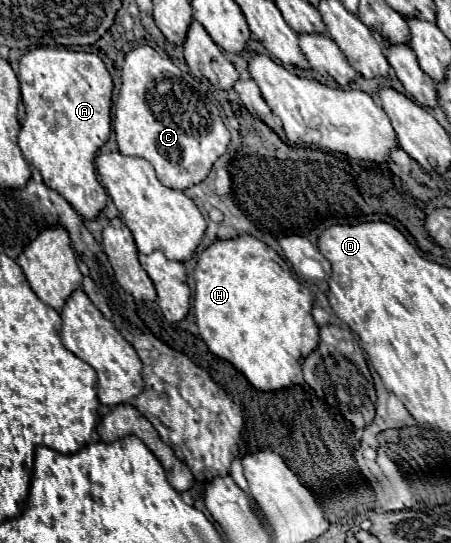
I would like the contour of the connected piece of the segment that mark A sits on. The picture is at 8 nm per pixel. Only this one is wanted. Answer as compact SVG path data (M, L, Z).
M36 47L20 57L18 79L26 107L26 121L18 135L24 157L42 173L44 183L58 191L84 219L96 217L108 201L96 179L94 157L110 135L110 73L94 53Z

